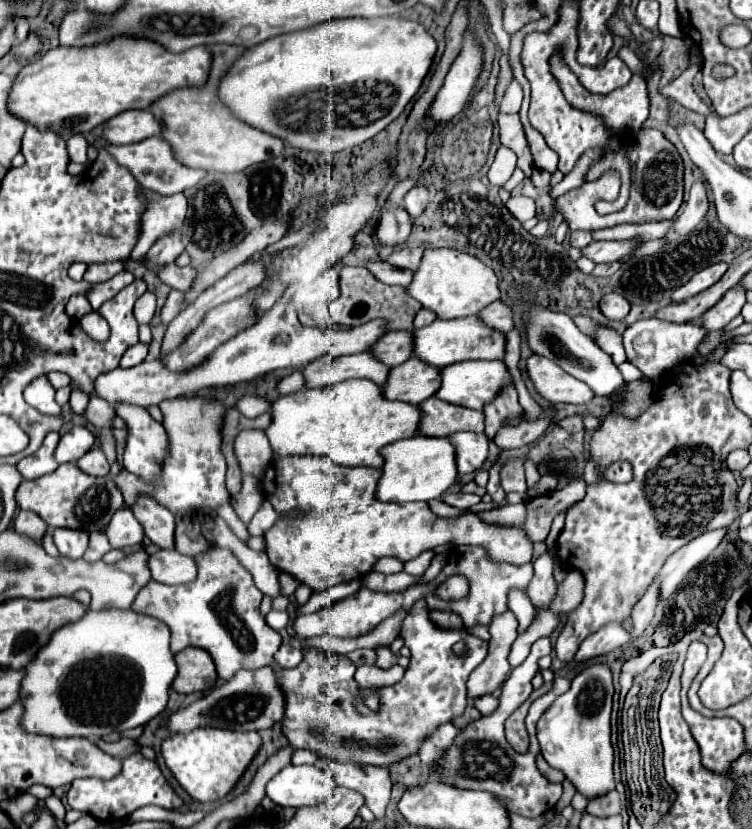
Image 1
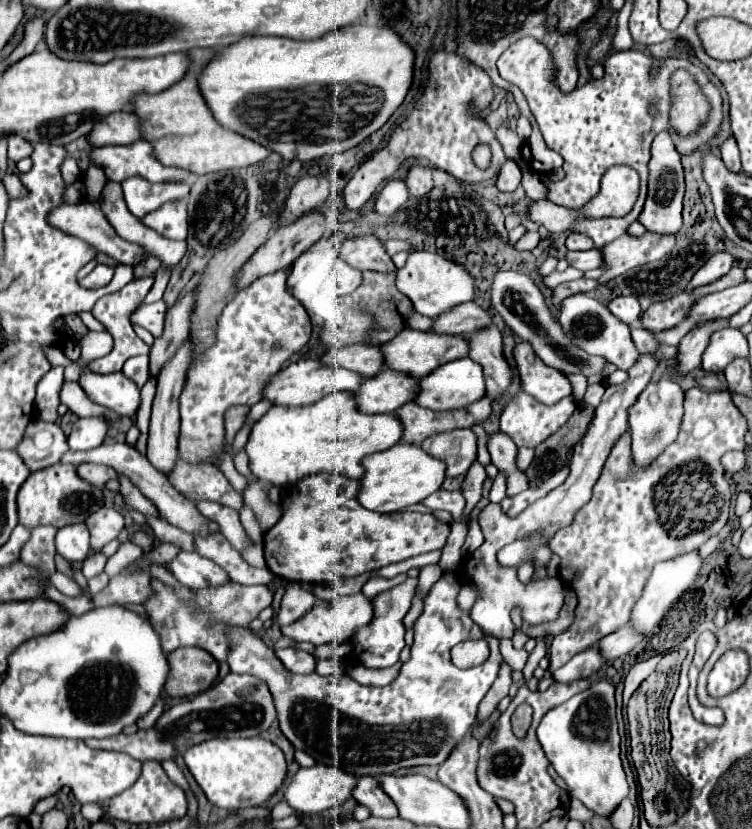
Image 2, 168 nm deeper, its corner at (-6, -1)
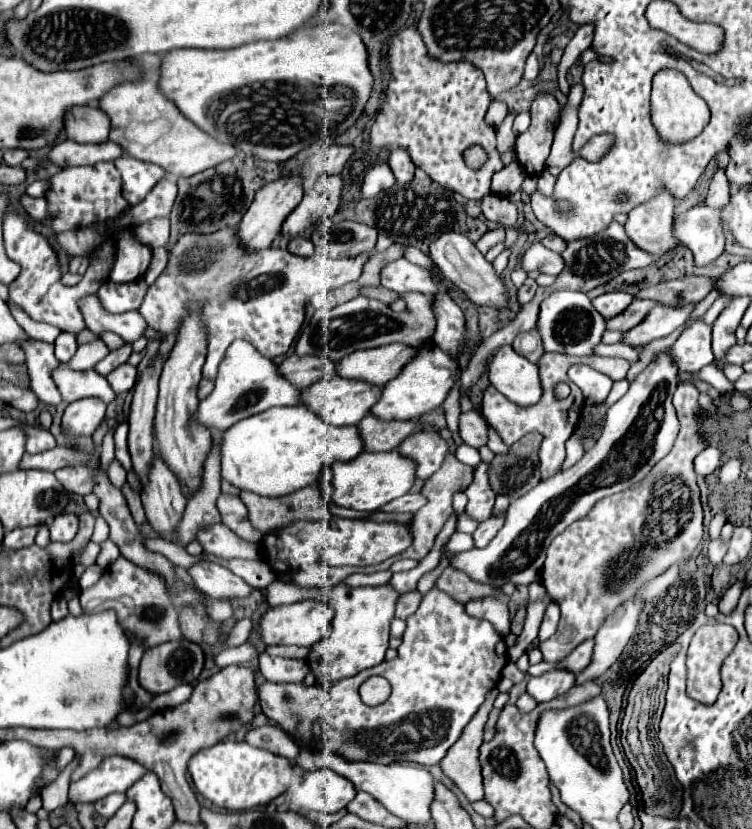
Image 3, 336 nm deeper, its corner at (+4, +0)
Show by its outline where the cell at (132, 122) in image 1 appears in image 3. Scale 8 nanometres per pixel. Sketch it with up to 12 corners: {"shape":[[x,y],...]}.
{"shape":[[98,105],[70,109],[64,131],[76,143],[104,143],[110,117]]}

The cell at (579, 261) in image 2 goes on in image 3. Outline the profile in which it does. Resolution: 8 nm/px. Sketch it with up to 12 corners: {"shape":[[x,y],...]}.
{"shape":[[534,243],[522,259],[524,271],[558,275],[562,255]]}

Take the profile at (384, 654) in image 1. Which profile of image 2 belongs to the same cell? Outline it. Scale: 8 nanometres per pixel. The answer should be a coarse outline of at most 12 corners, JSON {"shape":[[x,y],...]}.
{"shape":[[416,578],[372,600],[372,622],[350,640],[366,668],[388,668],[404,648],[402,620]]}

